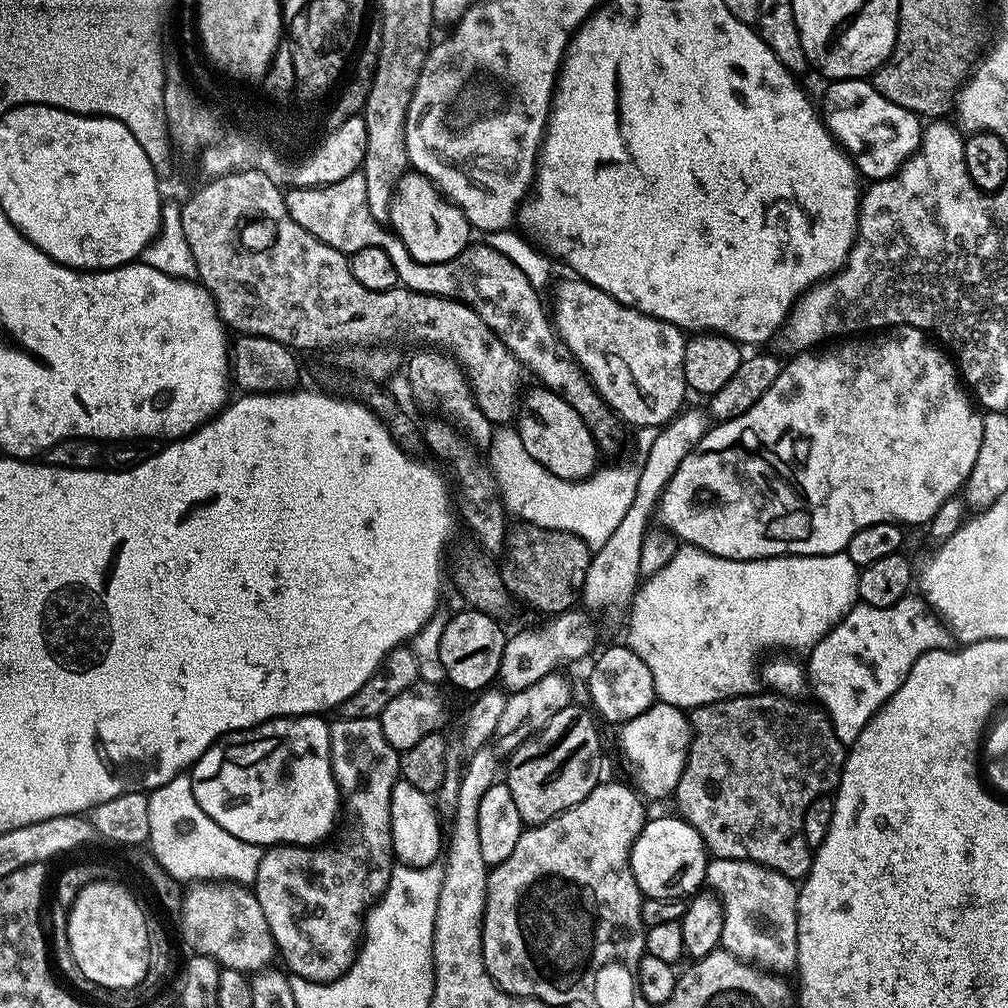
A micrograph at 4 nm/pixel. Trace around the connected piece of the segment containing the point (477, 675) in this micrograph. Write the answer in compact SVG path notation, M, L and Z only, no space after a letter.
M463 610L457 616L448 616L446 630L442 630L442 666L447 683L461 688L464 692L479 693L487 689L488 684L500 674L500 663L504 653L506 632L500 629L501 621L495 616L487 616L485 612Z

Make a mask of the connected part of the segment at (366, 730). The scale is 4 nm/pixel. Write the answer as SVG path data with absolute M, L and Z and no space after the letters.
M336 718L336 721L333 719L329 723L328 733L336 789L343 811L348 811L349 818L356 823L356 836L364 847L364 861L361 864L340 864L339 858L332 856L331 850L323 846L313 850L308 846L277 844L264 848L254 885L258 906L262 906L262 914L266 914L279 959L284 959L283 967L292 976L301 976L310 983L322 984L346 974L355 962L364 934L365 917L390 882L394 867L390 794L400 776L400 753L390 746L390 742L386 742L386 734L382 734L379 719Z

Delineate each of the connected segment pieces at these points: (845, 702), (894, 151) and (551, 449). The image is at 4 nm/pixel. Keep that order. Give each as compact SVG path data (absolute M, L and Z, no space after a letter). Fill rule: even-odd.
M909 594L885 608L857 603L807 653L807 683L828 713L836 737L846 746L856 741L868 719L902 686L922 654L939 652L953 643L952 633L928 607L928 601L916 596Z
M867 79L833 80L824 92L822 119L836 143L852 157L857 173L869 181L892 176L920 146L922 120L917 113L906 110L877 90Z
M535 386L523 393L522 406L517 407L514 427L522 438L522 445L534 461L541 463L558 478L584 480L598 468L596 452L598 445L584 421L581 410L575 408L559 392L552 392L543 386Z

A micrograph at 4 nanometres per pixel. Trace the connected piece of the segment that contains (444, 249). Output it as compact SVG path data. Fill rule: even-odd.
M408 170L398 181L392 200L389 202L387 223L391 231L395 232L397 238L404 243L406 250L410 250L412 257L423 264L450 262L450 258L462 254L462 250L470 243L468 237L470 225L464 216L464 211L457 204L453 204L428 177L415 170Z

